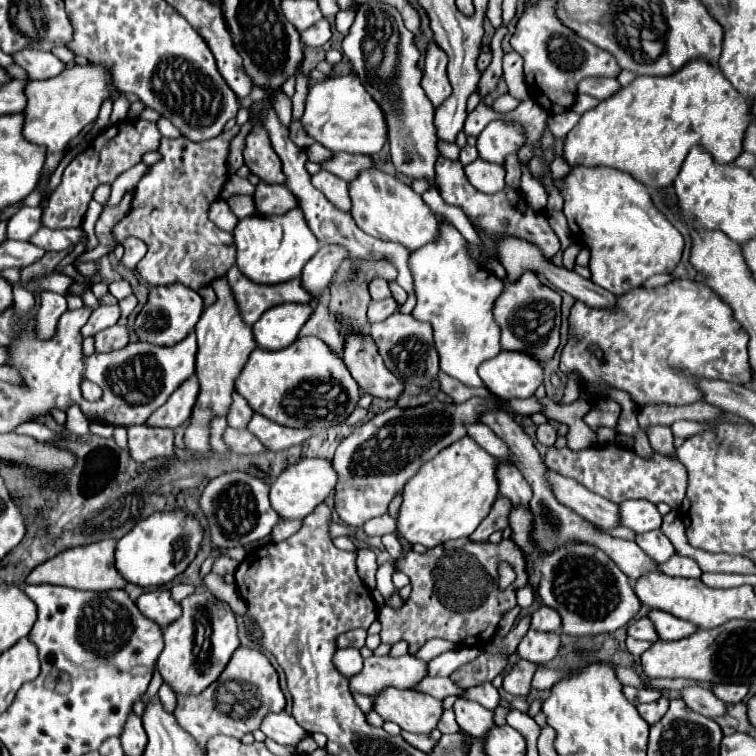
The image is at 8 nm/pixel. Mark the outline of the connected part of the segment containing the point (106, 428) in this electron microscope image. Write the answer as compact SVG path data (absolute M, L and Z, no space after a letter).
M92 422L92 424L90 424L90 432L92 432L94 436L100 436L100 438L112 438L114 426L102 424L102 422Z

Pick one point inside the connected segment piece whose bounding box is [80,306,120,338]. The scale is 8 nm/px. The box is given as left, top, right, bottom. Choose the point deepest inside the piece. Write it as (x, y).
(104, 316)

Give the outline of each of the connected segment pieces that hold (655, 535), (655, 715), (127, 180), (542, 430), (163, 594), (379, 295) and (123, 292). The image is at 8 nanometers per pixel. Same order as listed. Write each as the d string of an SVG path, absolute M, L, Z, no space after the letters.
M652 530L652 532L638 534L638 536L636 536L636 542L638 542L638 546L644 548L644 552L646 552L650 558L654 558L658 564L668 562L668 560L676 554L674 544L670 542L670 538L668 538L662 530Z
M660 698L660 700L650 702L650 704L640 704L636 708L638 708L640 716L652 726L652 724L656 724L666 714L666 710L668 710L668 698Z
M136 164L134 168L130 168L130 170L126 170L124 174L120 174L120 176L116 178L116 182L112 184L112 194L110 194L108 202L106 202L106 206L118 206L118 202L120 202L122 196L124 196L124 192L130 190L130 188L134 188L146 170L148 170L148 166Z
M548 420L548 422L544 422L544 424L540 424L538 426L538 432L536 432L536 436L538 436L538 440L542 440L546 446L550 446L550 444L554 444L554 440L556 440L556 426L554 426L556 422L552 422L552 420Z
M158 588L158 590L142 594L136 600L136 606L142 610L146 618L152 618L162 628L166 628L168 624L172 624L174 620L182 616L182 608L178 602L172 600L172 594L168 588Z
M374 278L370 282L370 296L372 300L384 300L390 296L390 288L388 288L388 282L384 278Z
M118 280L118 282L112 282L110 284L110 294L114 294L118 300L126 298L132 294L132 286L126 282L126 280Z

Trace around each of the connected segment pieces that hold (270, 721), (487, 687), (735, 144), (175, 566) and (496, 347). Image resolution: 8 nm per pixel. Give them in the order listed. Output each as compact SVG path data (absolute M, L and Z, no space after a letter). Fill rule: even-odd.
M282 710L278 714L266 714L260 724L260 730L268 738L276 740L278 744L292 744L292 746L298 744L302 740L302 736L306 734L302 730L302 726L286 710Z
M486 682L466 690L461 696L466 700L474 700L489 710L494 710L499 703L500 695L498 689L492 682Z
M696 58L668 76L636 76L628 86L584 112L580 122L566 136L564 158L570 166L612 166L632 174L650 188L666 188L680 172L680 166L694 144L712 152L714 160L720 164L734 162L744 150L744 136L752 118L752 106L724 78L722 70L706 58Z
M152 514L144 522L138 522L124 538L116 544L116 570L126 578L126 582L150 588L172 582L178 574L186 570L186 566L194 560L200 540L202 526L190 514Z
M446 220L440 222L438 242L410 254L410 266L418 300L412 314L416 320L432 324L436 350L440 354L440 370L470 388L484 388L478 376L478 364L502 350L500 328L492 318L492 302L500 296L502 280L476 266L466 254L462 234Z

